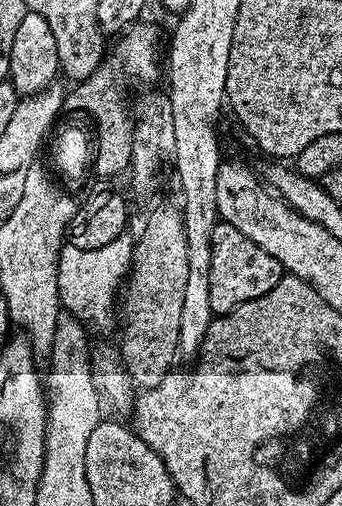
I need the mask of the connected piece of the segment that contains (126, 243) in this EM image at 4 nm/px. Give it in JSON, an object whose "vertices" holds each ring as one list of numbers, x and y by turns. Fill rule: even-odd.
{"vertices":[[119,234,110,244,93,250,83,250,63,245,57,260,57,286,60,289,60,305,69,314,85,324,94,322,98,329,108,330,112,326,112,310,117,309,118,295,122,283,132,264,133,235]]}

